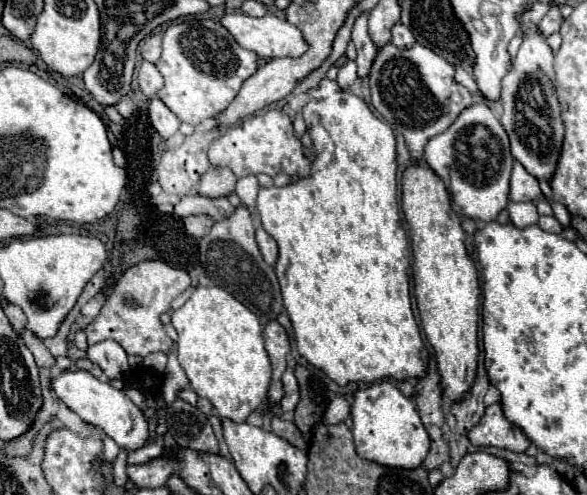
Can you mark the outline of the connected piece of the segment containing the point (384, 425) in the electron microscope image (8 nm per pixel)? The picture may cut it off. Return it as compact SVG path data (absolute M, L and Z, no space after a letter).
M377 381L355 393L351 405L353 439L357 455L387 467L415 469L429 453L429 435L409 397L405 397L391 381Z

